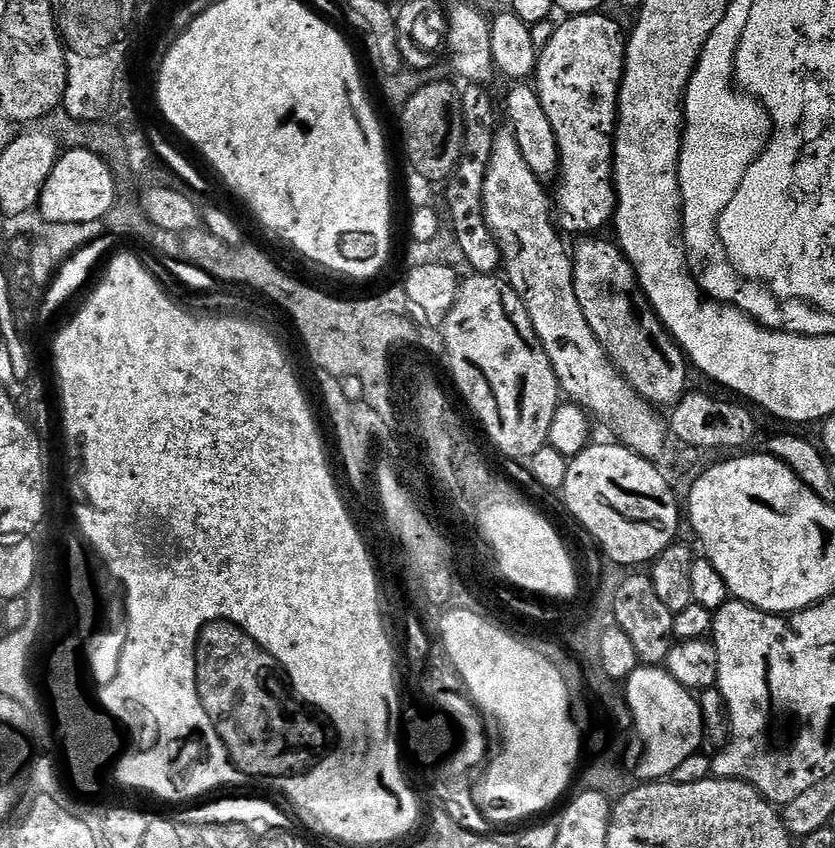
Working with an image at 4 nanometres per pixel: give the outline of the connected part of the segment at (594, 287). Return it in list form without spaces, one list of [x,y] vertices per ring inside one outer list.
[[[596,236],[593,238],[585,239],[580,242],[580,246],[575,248],[573,253],[573,272],[575,274],[575,286],[576,293],[578,294],[579,305],[583,308],[583,314],[586,317],[586,322],[590,325],[590,330],[594,332],[594,338],[598,338],[598,342],[606,350],[606,354],[612,359],[612,364],[624,375],[624,380],[628,383],[633,390],[637,392],[641,399],[647,400],[649,404],[655,406],[657,409],[666,410],[671,409],[677,403],[679,403],[682,396],[686,392],[684,383],[688,380],[688,372],[690,373],[690,364],[684,355],[684,351],[676,345],[675,340],[669,332],[664,329],[664,324],[656,317],[656,313],[652,311],[648,306],[647,300],[644,299],[637,283],[636,283],[636,272],[633,271],[632,267],[628,265],[628,260],[624,256],[623,252],[620,251],[619,247],[613,241],[606,241],[602,239],[602,236]]]

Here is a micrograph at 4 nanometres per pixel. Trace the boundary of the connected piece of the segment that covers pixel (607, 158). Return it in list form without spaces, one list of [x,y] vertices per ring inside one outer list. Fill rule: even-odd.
[[[603,11],[584,12],[580,16],[569,15],[565,24],[560,24],[552,32],[548,41],[543,41],[536,57],[536,71],[534,73],[534,87],[541,100],[542,109],[550,120],[550,126],[554,130],[554,138],[557,140],[557,154],[559,156],[558,179],[556,184],[556,196],[554,192],[554,219],[561,233],[577,232],[578,237],[584,238],[589,234],[599,233],[599,228],[604,228],[613,223],[616,214],[616,185],[612,183],[612,136],[616,130],[616,103],[620,96],[620,80],[624,77],[624,45],[626,43],[625,29],[620,29],[610,17],[604,16]]]

